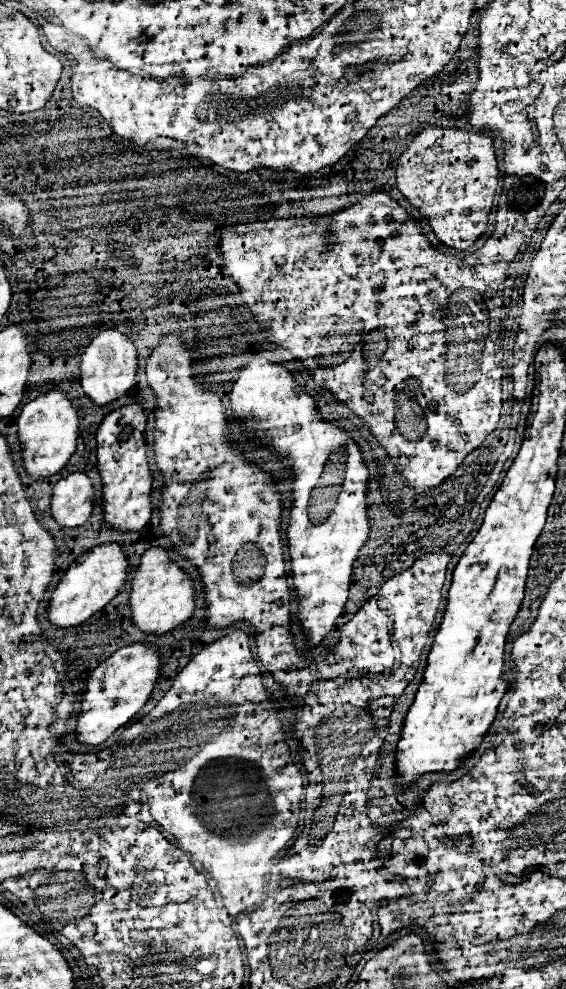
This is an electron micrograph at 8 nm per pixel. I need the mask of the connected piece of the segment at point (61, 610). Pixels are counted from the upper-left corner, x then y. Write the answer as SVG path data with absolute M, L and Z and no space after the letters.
M103 544L89 550L79 562L71 564L47 606L47 620L57 628L75 628L107 606L121 590L127 578L127 558L119 544Z

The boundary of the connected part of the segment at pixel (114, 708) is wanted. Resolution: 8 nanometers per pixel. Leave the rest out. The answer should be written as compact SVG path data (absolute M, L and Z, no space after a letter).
M129 644L117 650L111 658L99 664L81 694L81 712L77 716L77 726L73 730L81 744L97 746L103 744L117 728L127 724L145 702L159 676L159 652L147 644Z

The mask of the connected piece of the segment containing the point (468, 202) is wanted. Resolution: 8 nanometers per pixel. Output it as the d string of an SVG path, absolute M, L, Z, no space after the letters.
M429 126L413 138L397 161L397 188L423 214L423 218L429 220L429 226L439 242L455 250L467 250L479 236L485 234L497 186L499 168L495 156L495 136L491 132Z

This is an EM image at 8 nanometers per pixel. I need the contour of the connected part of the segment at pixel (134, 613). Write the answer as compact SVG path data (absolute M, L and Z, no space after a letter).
M149 548L143 552L139 566L131 580L131 622L145 634L165 634L191 618L195 610L193 580L169 560L169 552L163 548Z

